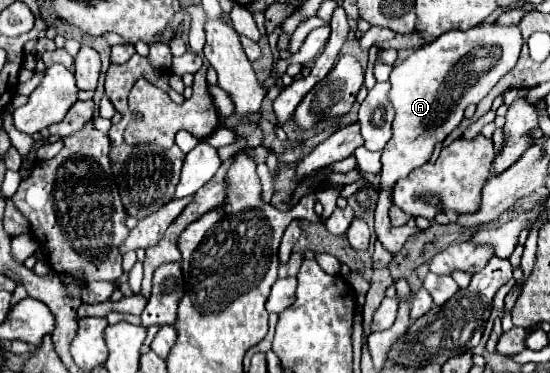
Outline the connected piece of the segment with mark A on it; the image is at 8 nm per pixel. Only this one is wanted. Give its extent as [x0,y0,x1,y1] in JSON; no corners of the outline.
[375,24,523,254]

